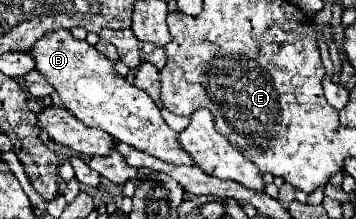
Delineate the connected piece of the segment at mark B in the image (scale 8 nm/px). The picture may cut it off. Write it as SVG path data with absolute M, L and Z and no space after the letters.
M59 29L41 37L41 41L35 41L29 55L35 59L35 69L59 93L65 109L69 109L79 121L89 127L101 127L121 143L145 151L161 161L193 165L189 153L177 145L177 133L163 121L159 107L151 97L143 89L127 83L125 77L117 75L113 61L101 55L87 41L75 39L67 29Z

